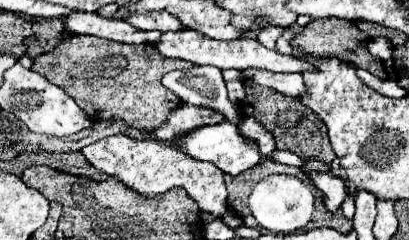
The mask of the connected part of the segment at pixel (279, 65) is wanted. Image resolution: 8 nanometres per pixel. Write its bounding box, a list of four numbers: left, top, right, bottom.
[155,30,313,72]

